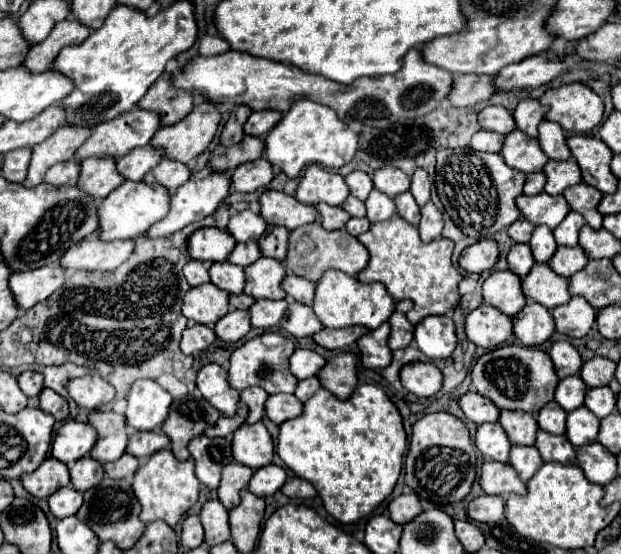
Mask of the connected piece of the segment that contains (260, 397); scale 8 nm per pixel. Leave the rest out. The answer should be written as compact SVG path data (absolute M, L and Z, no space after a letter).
M250 387L250 389L244 389L240 393L240 401L246 403L248 409L250 409L248 419L246 419L248 423L256 423L256 421L262 419L266 399L268 399L268 393L264 389L260 389L260 387Z

